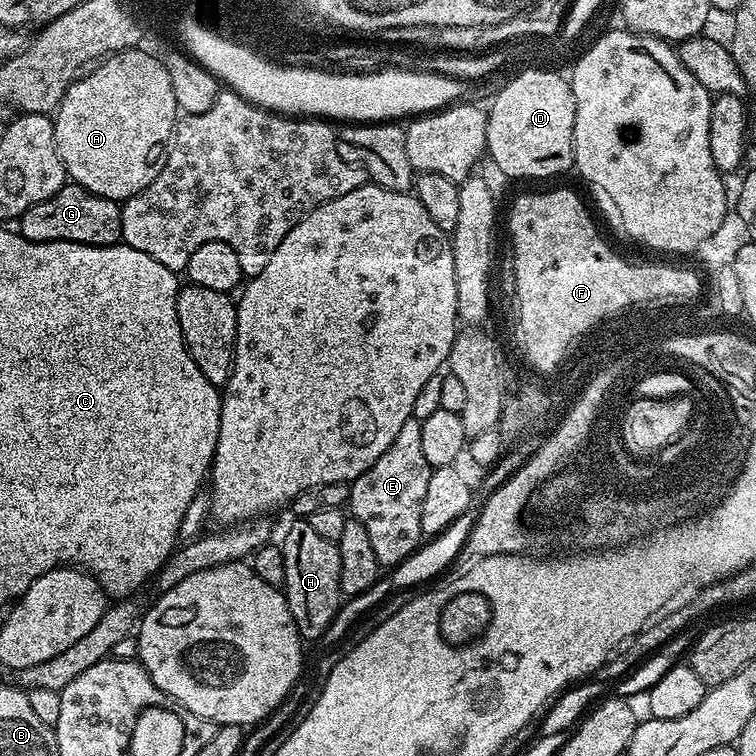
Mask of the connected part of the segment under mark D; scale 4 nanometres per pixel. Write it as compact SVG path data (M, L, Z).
M528 73L516 80L515 84L509 85L506 82L499 85L500 93L492 100L492 108L487 109L488 125L486 126L486 149L487 159L492 159L492 164L504 176L513 176L516 180L544 180L547 176L556 176L559 172L564 172L567 168L573 167L572 159L572 139L574 138L574 118L576 117L576 107L574 106L574 94L572 87L565 86L561 80L557 80L556 76L545 75L543 73Z

